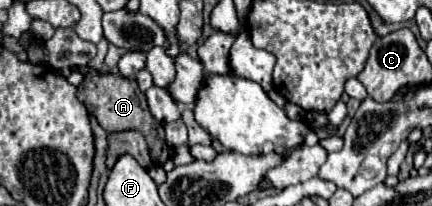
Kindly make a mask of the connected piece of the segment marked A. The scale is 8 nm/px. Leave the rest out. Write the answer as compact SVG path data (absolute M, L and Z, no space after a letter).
M81 68L81 72L85 72L87 78L85 78L83 86L79 86L79 98L87 106L87 110L91 114L95 114L95 118L99 120L99 124L107 132L139 130L147 138L147 144L151 146L153 162L157 166L163 166L173 156L173 148L165 140L163 126L151 116L149 106L147 106L147 98L139 90L137 82L135 80L127 80L127 78L121 78L121 76L115 76L115 74L99 74L99 72L89 70L89 68Z

